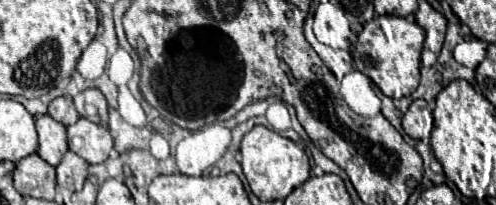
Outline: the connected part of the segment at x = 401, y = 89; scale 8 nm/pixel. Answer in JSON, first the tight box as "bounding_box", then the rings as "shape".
{"bounding_box":[351,16,425,98],"shape":[[[377,16],[369,20],[357,34],[357,40],[351,48],[353,64],[359,72],[369,76],[385,96],[403,98],[413,94],[415,88],[419,86],[423,42],[425,42],[425,32],[423,28],[419,28],[419,24],[409,22],[407,18],[401,16]]]}

